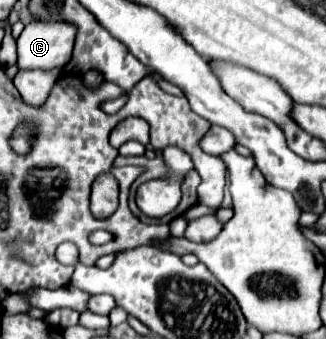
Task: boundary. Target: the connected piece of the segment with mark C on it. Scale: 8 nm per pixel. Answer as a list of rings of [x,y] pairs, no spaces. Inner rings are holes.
[[[34,20],[30,22],[16,40],[18,66],[26,70],[34,68],[56,68],[64,66],[72,58],[76,38],[76,24]]]

